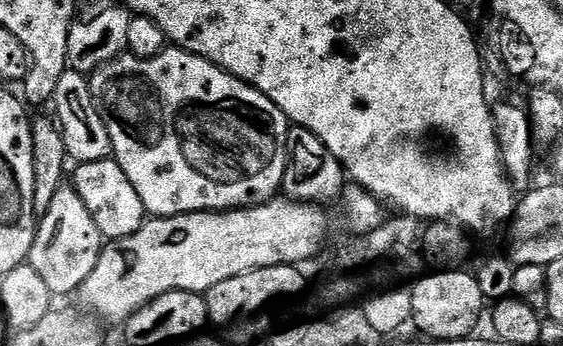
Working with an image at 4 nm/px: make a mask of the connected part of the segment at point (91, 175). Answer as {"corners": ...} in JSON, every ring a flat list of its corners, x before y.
{"corners":[[113,157,77,163,72,170,72,185,80,200,84,200,84,208,92,212,92,220,96,220,96,228,100,228,103,239,132,236,147,221,146,209,140,196,136,196,136,188,132,188,132,180,124,176,124,168,120,168]]}

